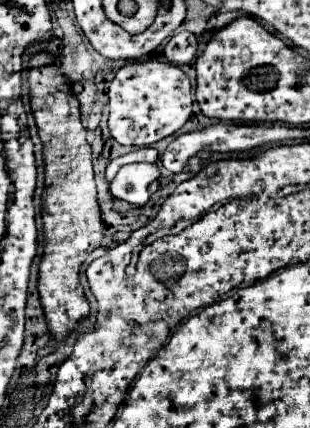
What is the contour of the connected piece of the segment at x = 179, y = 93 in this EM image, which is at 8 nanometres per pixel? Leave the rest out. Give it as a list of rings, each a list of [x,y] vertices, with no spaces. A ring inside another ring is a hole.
[[[149,58],[146,61],[128,61],[115,75],[115,79],[109,85],[109,131],[113,139],[117,139],[121,145],[131,147],[147,147],[163,137],[169,137],[177,133],[185,121],[193,114],[192,86],[187,75],[173,63],[158,61]]]

